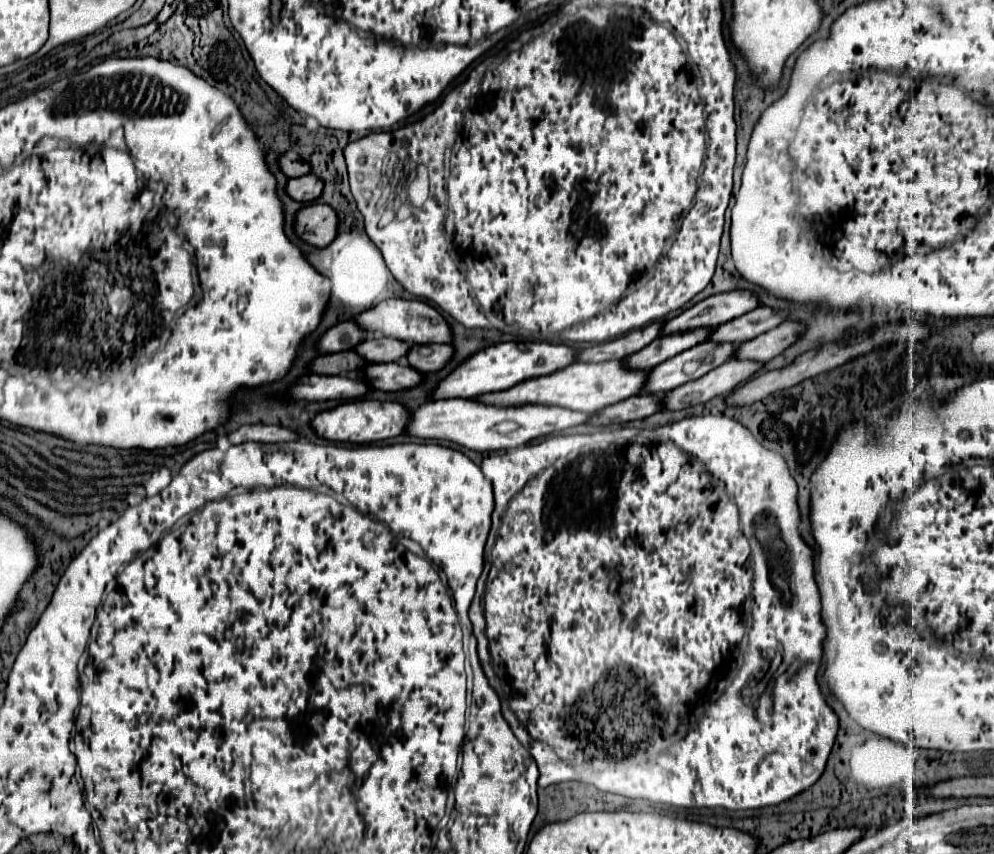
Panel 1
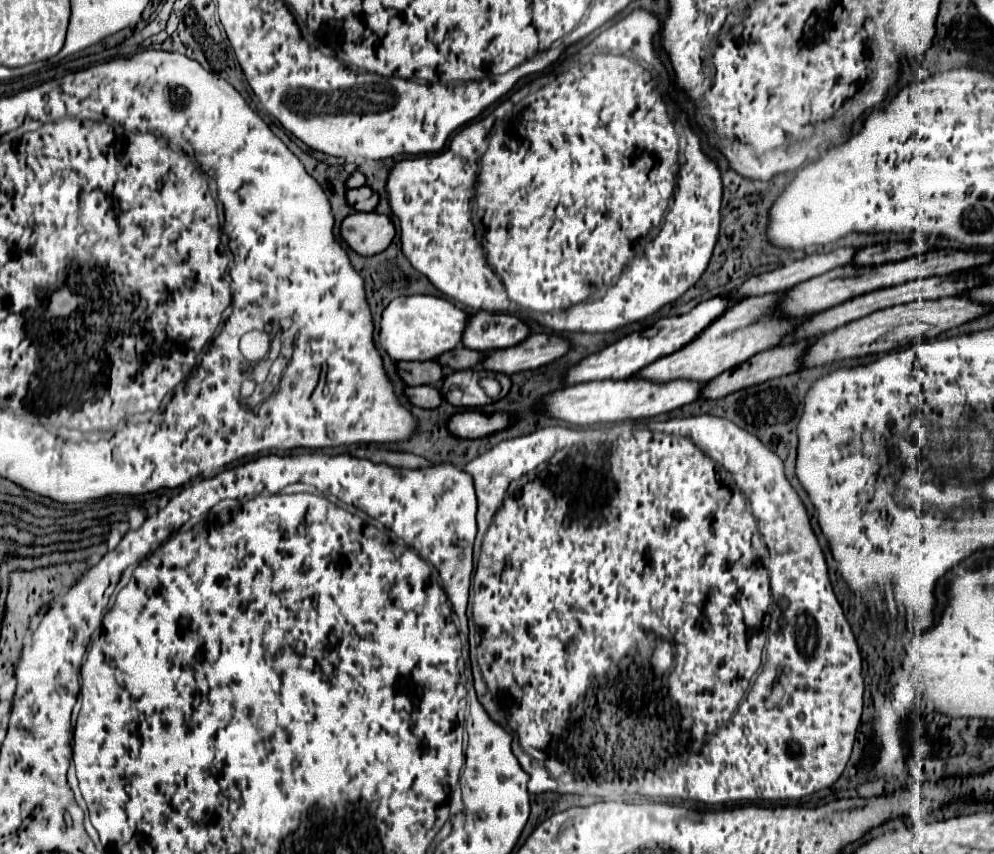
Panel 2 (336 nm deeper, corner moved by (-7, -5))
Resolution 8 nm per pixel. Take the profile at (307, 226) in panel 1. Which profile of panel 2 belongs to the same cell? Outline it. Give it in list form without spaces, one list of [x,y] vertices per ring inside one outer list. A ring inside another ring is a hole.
[[[356,212],[342,220],[340,236],[356,254],[374,256],[392,242],[394,224],[382,214]]]

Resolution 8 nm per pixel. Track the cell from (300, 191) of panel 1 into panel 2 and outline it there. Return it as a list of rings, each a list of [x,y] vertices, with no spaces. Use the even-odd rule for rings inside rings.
[[[368,186],[346,190],[346,202],[358,212],[372,212],[378,204],[378,194],[372,192]]]

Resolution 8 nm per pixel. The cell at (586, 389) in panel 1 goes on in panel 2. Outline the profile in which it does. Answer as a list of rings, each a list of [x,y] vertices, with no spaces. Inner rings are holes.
[[[782,292],[770,294],[770,296],[748,298],[748,300],[742,300],[742,304],[740,302],[734,304],[732,308],[728,308],[728,312],[724,312],[724,316],[720,316],[720,320],[714,320],[710,324],[710,328],[704,328],[704,332],[700,332],[700,336],[696,336],[696,340],[692,340],[684,348],[656,360],[654,364],[642,368],[634,376],[642,378],[642,380],[656,380],[660,384],[666,384],[672,380],[696,380],[696,382],[704,384],[704,382],[712,380],[714,376],[746,362],[750,356],[764,352],[772,346],[778,346],[778,342],[786,336],[786,332],[790,334],[800,324],[800,320],[806,320],[806,318],[796,318],[796,320],[774,318],[774,304],[780,296],[782,296]]]

